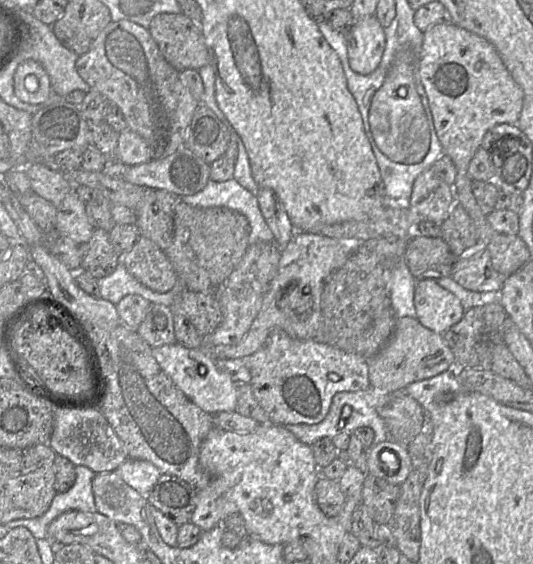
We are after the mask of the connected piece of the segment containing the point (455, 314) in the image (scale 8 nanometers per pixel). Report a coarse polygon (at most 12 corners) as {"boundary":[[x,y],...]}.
{"boundary":[[434,279],[416,282],[419,322],[438,334],[465,313]]}

